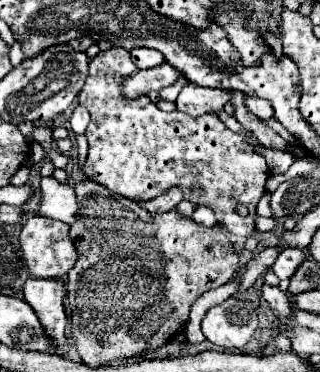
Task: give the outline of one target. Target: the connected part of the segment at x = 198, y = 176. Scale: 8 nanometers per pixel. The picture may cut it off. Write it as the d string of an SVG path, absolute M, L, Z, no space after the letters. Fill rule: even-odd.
M112 47L108 51L100 51L90 61L88 79L78 95L80 105L84 105L90 111L90 125L86 129L88 137L88 157L82 165L82 171L88 179L108 187L114 193L120 193L128 199L136 201L148 201L154 199L154 195L166 191L170 185L180 185L184 189L184 199L192 201L194 205L206 205L210 207L218 223L230 229L234 237L250 237L254 233L254 219L256 219L256 205L260 197L266 193L266 179L270 175L268 165L264 157L260 157L240 135L232 133L218 115L200 115L190 117L188 113L180 111L160 111L156 103L150 101L148 95L142 95L138 99L130 99L124 95L124 81L138 73L138 67L132 61L130 51L122 47ZM236 205L244 205L248 209L248 215L242 217L236 213Z

